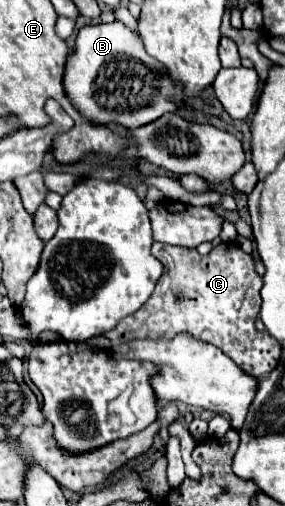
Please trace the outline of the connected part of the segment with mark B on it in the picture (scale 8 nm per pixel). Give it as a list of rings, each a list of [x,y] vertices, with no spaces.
[[[117,20],[111,24],[89,24],[79,30],[75,38],[75,48],[65,64],[63,88],[65,96],[75,106],[75,110],[79,110],[85,120],[101,126],[115,122],[125,128],[139,128],[157,120],[165,112],[177,112],[179,106],[173,102],[173,98],[183,100],[183,86],[173,82],[169,72],[165,72],[165,66],[161,66],[153,56],[145,52],[141,34],[129,30],[125,24]]]

